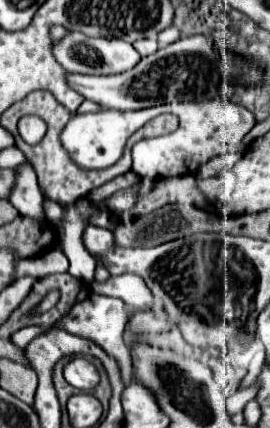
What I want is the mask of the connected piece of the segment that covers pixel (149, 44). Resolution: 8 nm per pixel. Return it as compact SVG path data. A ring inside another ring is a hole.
M139 39L133 43L133 47L145 57L145 55L153 55L159 49L159 43L157 39Z

